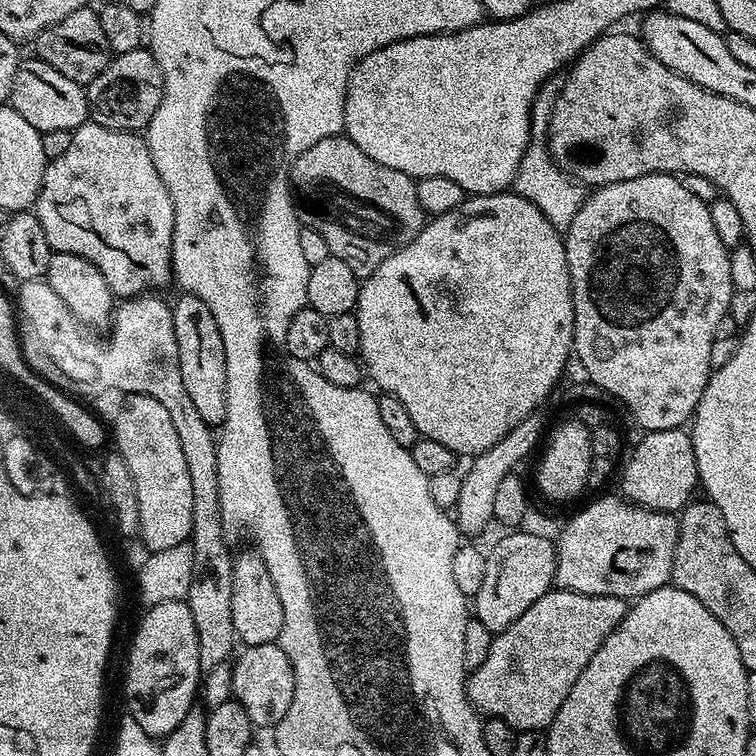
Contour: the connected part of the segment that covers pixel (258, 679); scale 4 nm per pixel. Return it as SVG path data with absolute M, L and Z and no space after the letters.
M279 643L247 646L243 651L240 657L237 655L231 661L232 695L242 710L246 710L253 726L275 729L276 724L286 718L290 702L294 702L294 666L280 649Z

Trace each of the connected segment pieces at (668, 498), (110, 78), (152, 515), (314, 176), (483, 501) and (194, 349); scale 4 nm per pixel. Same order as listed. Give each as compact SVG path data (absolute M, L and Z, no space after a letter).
M684 428L645 432L642 442L634 445L631 451L627 453L618 476L623 499L655 512L673 514L690 503L694 496L692 491L697 491L700 475L691 435Z
M141 46L113 55L106 70L86 85L88 93L88 115L91 123L101 124L110 130L139 133L147 129L154 110L164 97L164 79L158 62L147 47Z
M129 395L116 416L115 451L130 466L138 494L139 539L144 539L149 553L170 550L185 543L192 535L192 515L194 514L194 497L190 487L190 474L186 474L186 458L182 455L182 445L178 442L178 430L170 422L170 414L158 398Z
M344 134L322 138L314 142L310 150L298 154L288 170L288 182L301 225L318 230L329 253L342 258L342 262L346 262L346 266L350 266L350 270L354 270L354 274L361 278L374 274L374 270L378 270L378 266L382 266L390 254L405 248L426 223L422 206L418 206L416 180L402 174L402 170L390 170L374 162L370 154L358 150L356 143Z
M533 414L522 422L518 422L518 426L514 426L514 430L510 430L510 434L506 434L506 438L502 438L497 444L490 446L490 450L471 457L469 464L472 465L466 470L463 469L460 477L462 490L458 493L458 502L454 509L454 519L461 537L476 538L472 536L486 531L488 524L493 523L494 490L498 490L498 482L502 482L502 478L513 475L517 471L516 467L519 466L520 459L530 455L532 451L535 453L545 436L546 427L544 428L543 418L540 417L540 414Z
M180 294L176 304L171 305L174 318L174 338L178 338L178 366L182 366L182 383L186 385L186 394L198 409L198 415L213 426L223 425L226 418L226 346L222 346L222 330L218 330L218 322L214 314L210 314L210 306L202 302L202 298L191 294Z

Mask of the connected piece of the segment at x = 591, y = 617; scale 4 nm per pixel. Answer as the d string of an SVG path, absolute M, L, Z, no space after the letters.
M565 588L547 592L522 618L510 622L506 630L495 633L492 637L490 654L482 666L471 669L466 680L468 700L477 713L485 717L502 718L517 733L540 732L551 725L552 719L562 710L562 702L566 702L566 694L578 682L578 674L586 670L586 662L594 658L598 646L606 642L606 638L622 622L628 613L629 601L623 596L587 596L571 592Z

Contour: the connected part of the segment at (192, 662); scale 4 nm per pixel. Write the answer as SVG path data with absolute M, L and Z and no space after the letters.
M167 600L153 604L140 620L136 633L132 636L132 649L128 652L128 673L124 676L124 700L128 703L127 715L146 734L153 738L163 738L176 729L178 722L197 703L198 689L202 684L202 669L198 658L198 634L194 630L194 614L184 600Z

